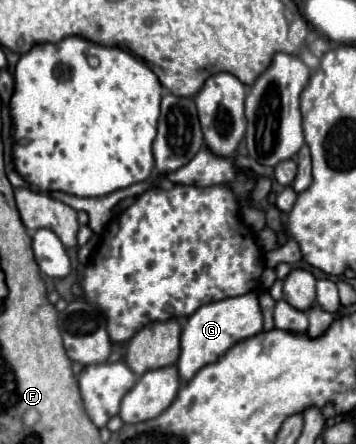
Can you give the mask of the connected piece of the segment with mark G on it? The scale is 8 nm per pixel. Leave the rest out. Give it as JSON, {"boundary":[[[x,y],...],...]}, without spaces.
{"boundary":[[[250,291],[246,295],[228,297],[216,303],[208,303],[200,307],[196,313],[192,313],[184,321],[182,329],[182,351],[178,359],[178,371],[184,381],[192,379],[198,369],[202,369],[208,363],[214,363],[224,351],[228,351],[234,343],[240,339],[248,339],[262,331],[262,309],[258,305],[258,293]]]}

